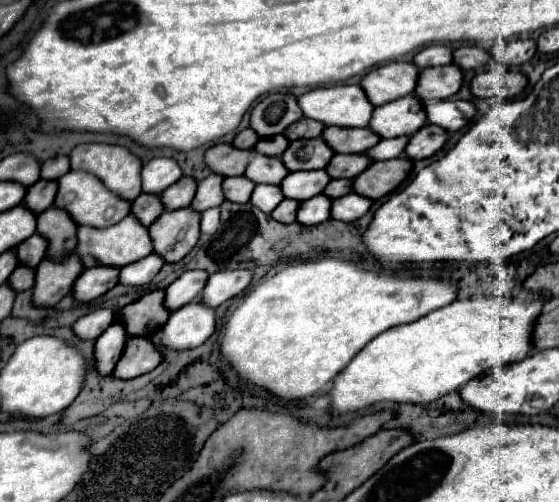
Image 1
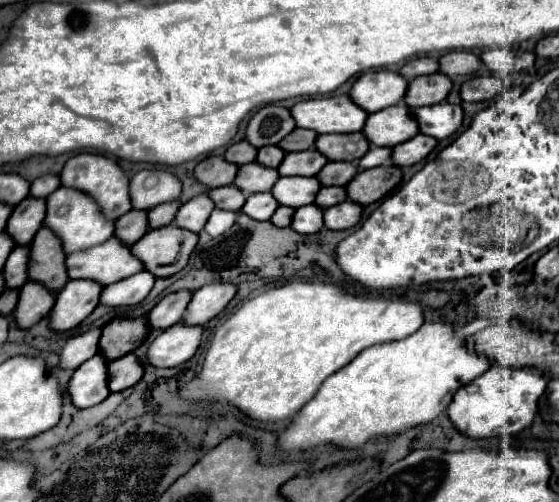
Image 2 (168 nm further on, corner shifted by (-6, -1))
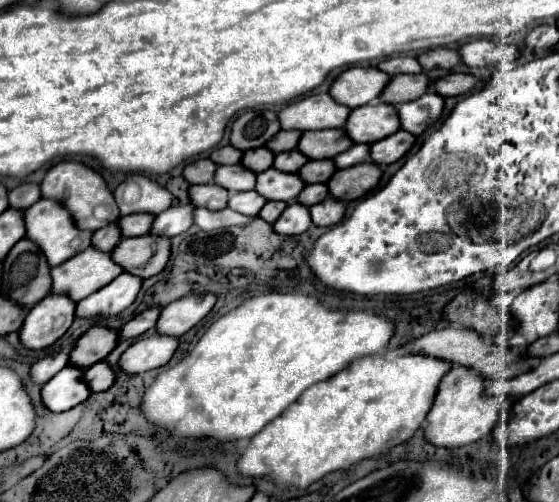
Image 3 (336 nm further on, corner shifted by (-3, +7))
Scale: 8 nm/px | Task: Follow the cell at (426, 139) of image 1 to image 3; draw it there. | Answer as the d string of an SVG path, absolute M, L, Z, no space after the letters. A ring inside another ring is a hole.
M398 130L396 134L374 142L370 148L370 158L376 164L392 164L396 160L400 160L416 142L414 134L408 134L406 130Z

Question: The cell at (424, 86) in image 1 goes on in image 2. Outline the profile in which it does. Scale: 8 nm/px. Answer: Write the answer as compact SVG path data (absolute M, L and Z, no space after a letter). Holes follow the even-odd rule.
M435 72L423 78L413 78L409 82L407 94L405 94L405 104L409 108L419 108L419 106L431 106L439 104L447 98L451 90L451 80L443 78L443 74Z

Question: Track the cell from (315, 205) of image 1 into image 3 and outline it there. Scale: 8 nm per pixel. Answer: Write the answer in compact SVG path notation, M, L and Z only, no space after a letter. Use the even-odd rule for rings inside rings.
M290 204L286 206L284 214L278 218L278 222L274 224L274 230L278 234L302 234L312 226L312 216L310 216L310 208L306 208L304 204Z

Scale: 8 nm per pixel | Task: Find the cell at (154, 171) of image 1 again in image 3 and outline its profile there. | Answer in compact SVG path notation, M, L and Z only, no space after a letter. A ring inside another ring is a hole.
M130 174L114 190L114 196L122 216L136 212L160 214L168 206L172 206L174 200L174 196L162 184L150 180L144 174Z

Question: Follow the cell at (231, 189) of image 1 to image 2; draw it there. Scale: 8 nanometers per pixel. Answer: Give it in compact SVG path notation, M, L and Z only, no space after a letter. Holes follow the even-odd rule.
M233 184L231 186L221 186L221 188L215 188L209 192L211 200L215 202L215 208L221 208L221 210L233 210L233 212L239 212L243 208L243 202L245 202L245 194L241 190L235 190Z

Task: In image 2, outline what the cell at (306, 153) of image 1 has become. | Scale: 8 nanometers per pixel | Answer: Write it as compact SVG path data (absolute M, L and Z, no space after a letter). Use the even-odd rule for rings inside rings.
M317 150L289 152L285 154L277 172L279 176L315 176L325 164L327 164L327 158Z

